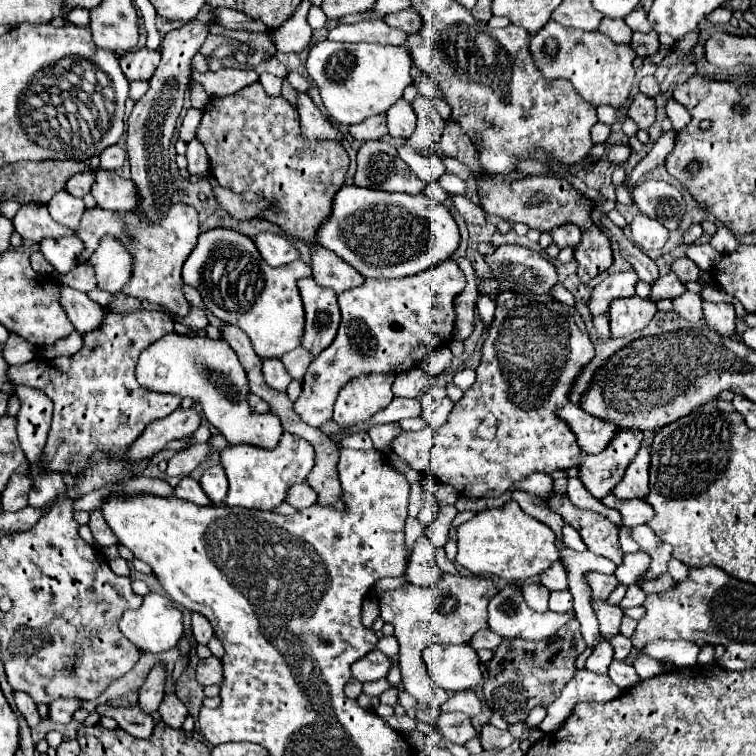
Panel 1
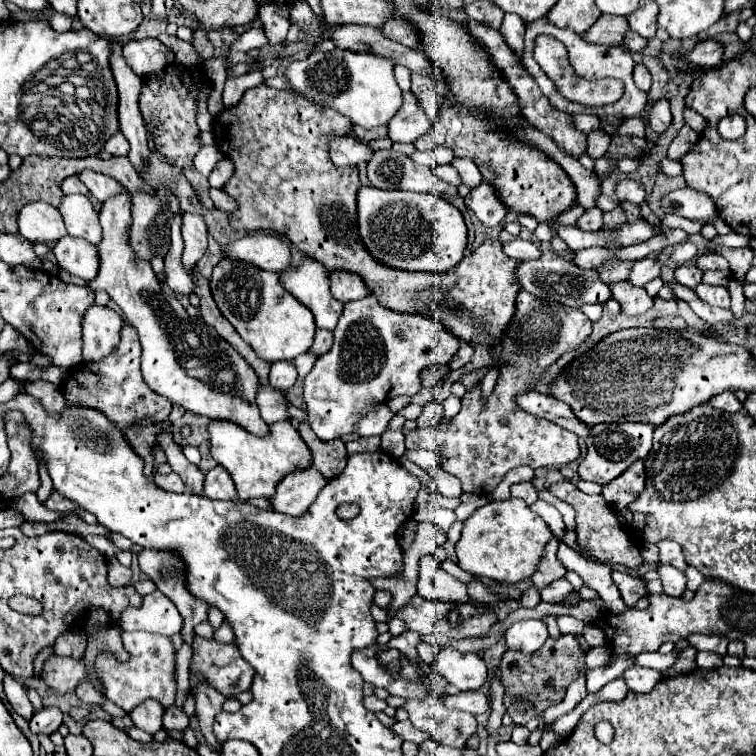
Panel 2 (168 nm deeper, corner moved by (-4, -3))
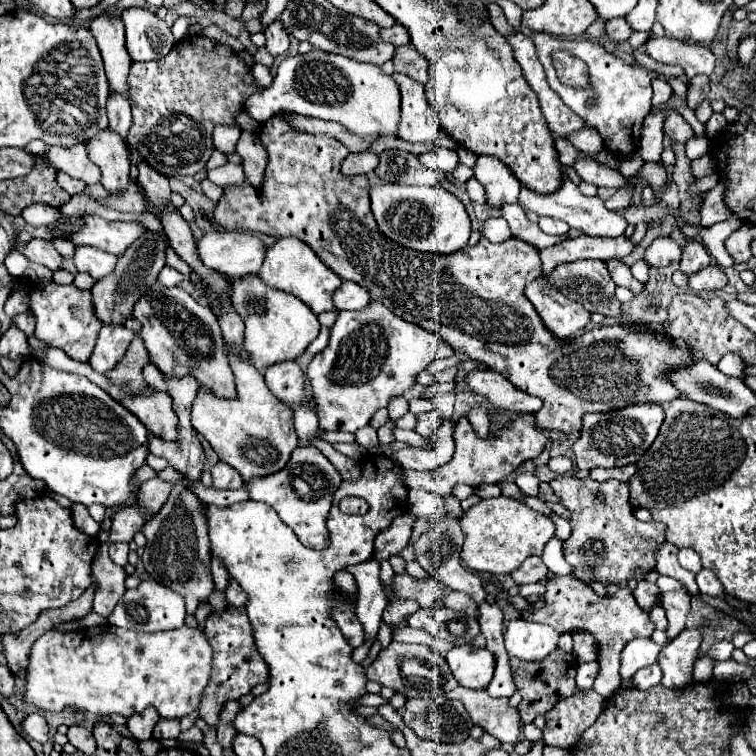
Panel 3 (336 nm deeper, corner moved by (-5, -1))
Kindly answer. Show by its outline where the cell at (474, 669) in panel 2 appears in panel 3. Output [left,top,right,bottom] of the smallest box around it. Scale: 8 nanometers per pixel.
[449,645,495,689]

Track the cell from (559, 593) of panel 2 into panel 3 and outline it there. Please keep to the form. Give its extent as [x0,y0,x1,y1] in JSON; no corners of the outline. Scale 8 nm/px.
[543,539,573,577]

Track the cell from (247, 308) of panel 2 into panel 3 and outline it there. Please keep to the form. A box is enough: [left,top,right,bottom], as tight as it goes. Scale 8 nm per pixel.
[231,275,319,371]

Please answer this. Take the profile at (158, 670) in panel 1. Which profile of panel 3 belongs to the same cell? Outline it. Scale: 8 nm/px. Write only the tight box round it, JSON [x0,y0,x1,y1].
[127,705,159,741]

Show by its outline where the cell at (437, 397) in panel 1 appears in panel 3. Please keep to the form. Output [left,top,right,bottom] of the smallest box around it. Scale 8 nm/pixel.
[415,409,441,437]

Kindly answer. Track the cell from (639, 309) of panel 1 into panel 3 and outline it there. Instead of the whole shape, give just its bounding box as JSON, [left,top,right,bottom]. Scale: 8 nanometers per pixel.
[607,261,645,295]

